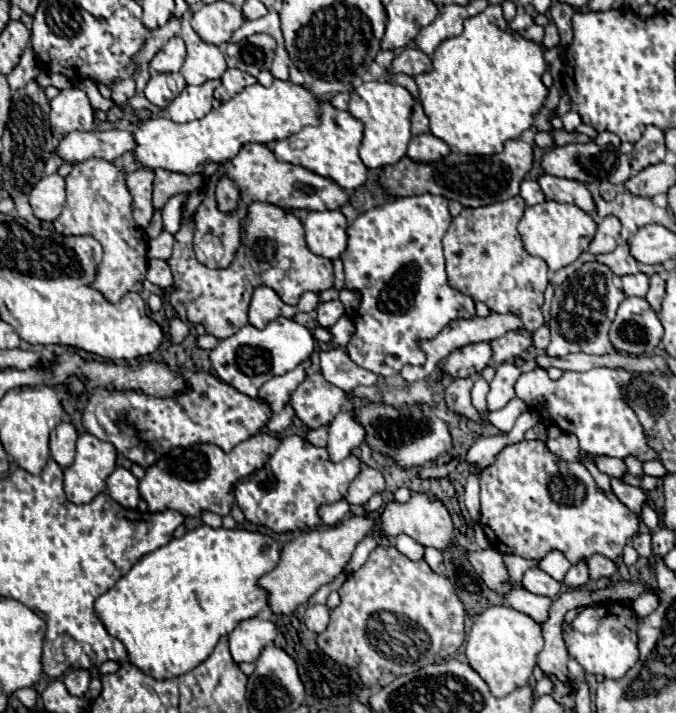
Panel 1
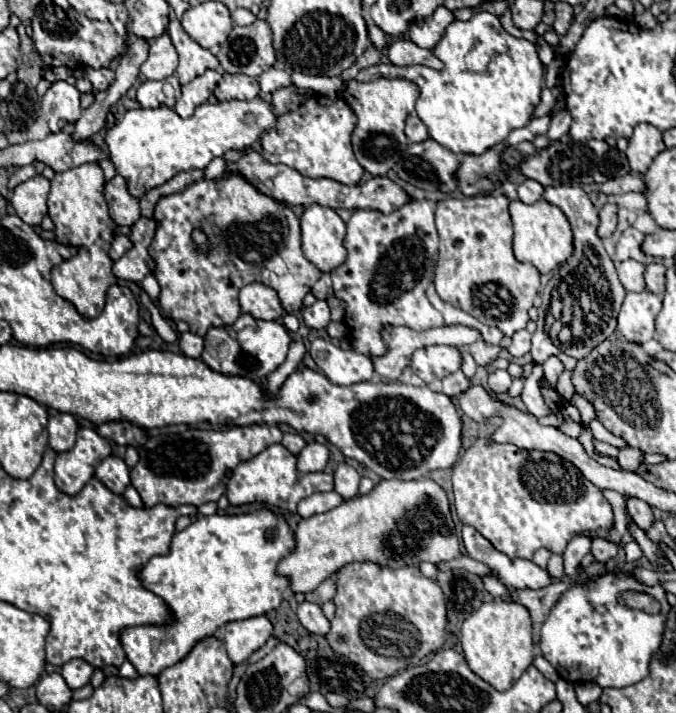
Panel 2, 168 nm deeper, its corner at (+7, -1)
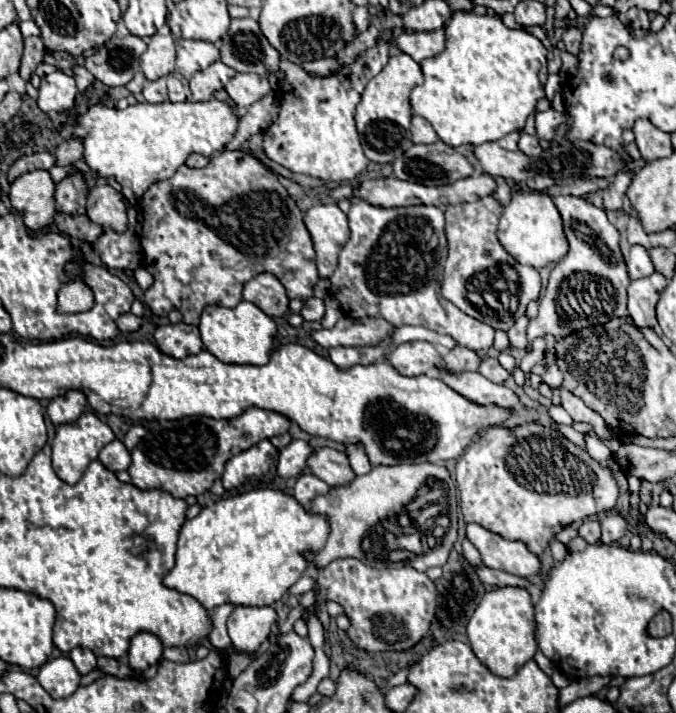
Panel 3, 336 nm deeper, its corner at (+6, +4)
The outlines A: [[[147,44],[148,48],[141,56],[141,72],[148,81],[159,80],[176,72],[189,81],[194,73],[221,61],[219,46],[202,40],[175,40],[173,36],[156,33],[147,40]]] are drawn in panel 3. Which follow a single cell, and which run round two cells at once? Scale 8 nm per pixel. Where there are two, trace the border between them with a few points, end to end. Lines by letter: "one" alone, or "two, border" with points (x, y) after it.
A: two, border (176, 40), (174, 42), (174, 69), (176, 71)

